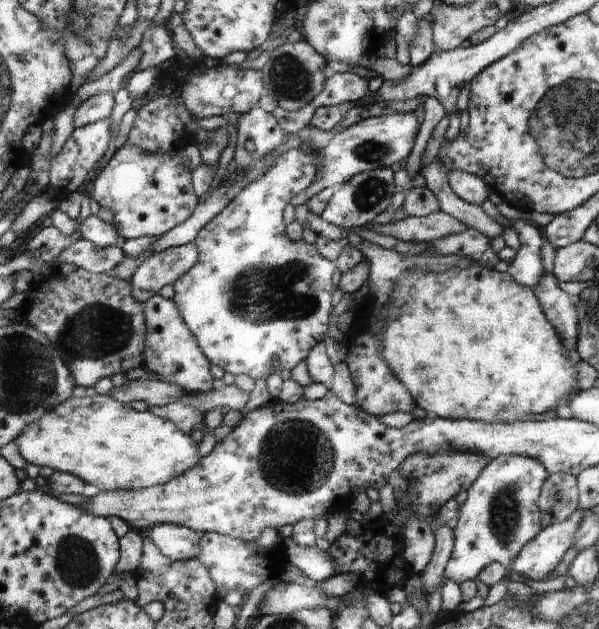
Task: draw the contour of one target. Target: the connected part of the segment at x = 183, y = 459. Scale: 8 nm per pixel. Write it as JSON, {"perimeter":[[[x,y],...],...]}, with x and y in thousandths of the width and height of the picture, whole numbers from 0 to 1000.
{"perimeter":[[[187,626],[114,634],[104,645],[73,660],[62,674],[53,672],[27,704],[45,736],[87,742],[92,750],[117,750],[174,781],[237,779],[257,771],[277,771],[331,742],[339,730],[334,703],[294,679],[290,669],[270,666],[247,652],[227,653],[219,642],[190,634]]]}

